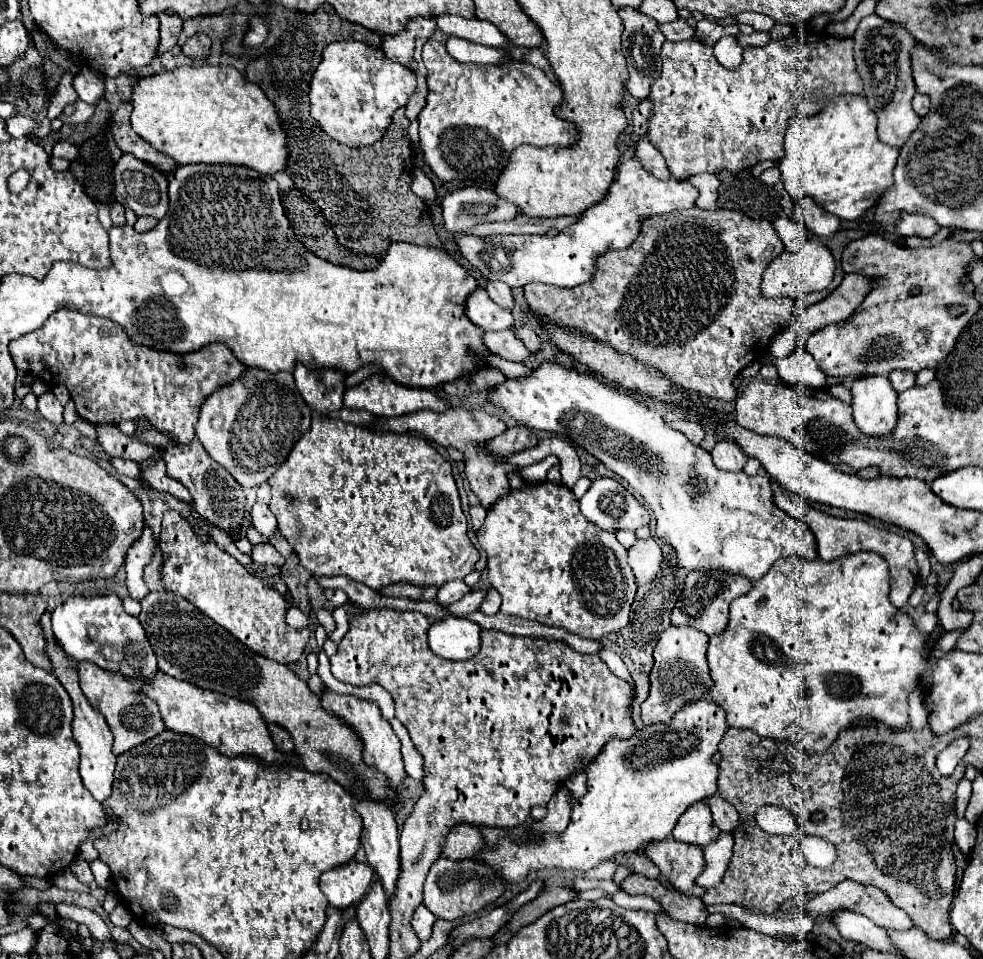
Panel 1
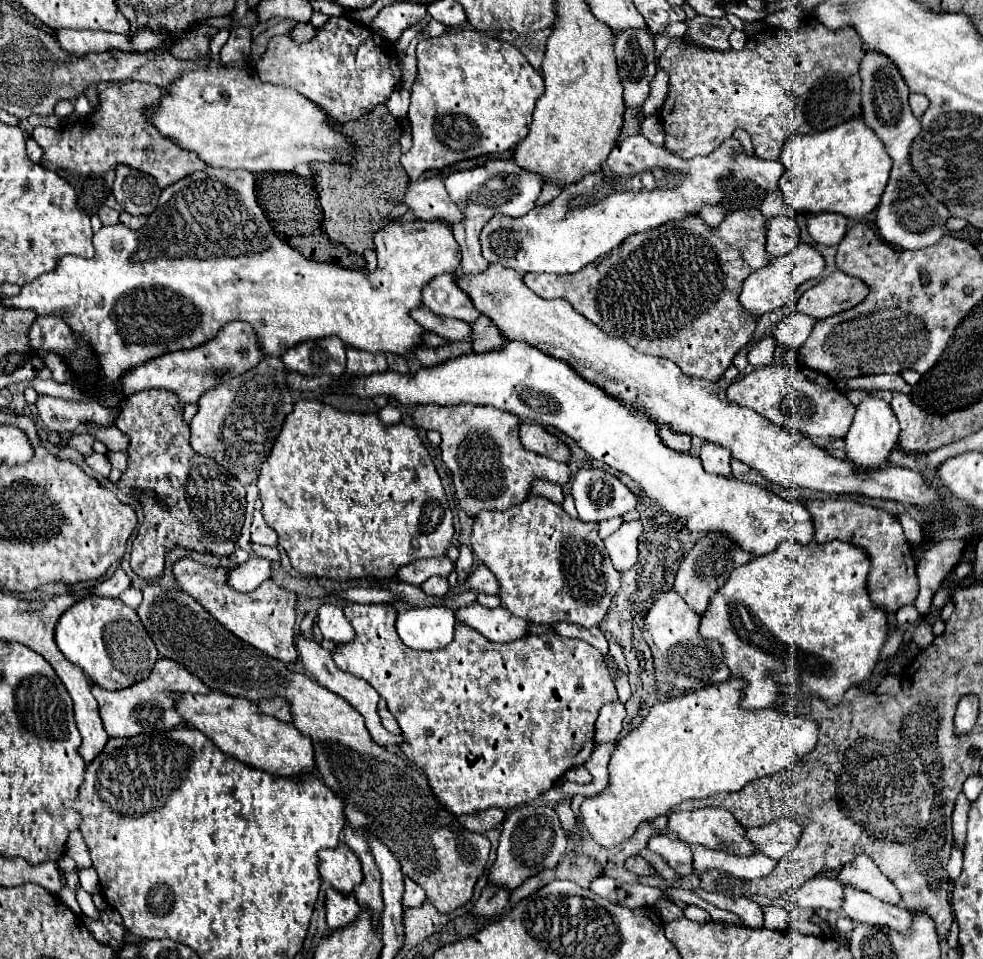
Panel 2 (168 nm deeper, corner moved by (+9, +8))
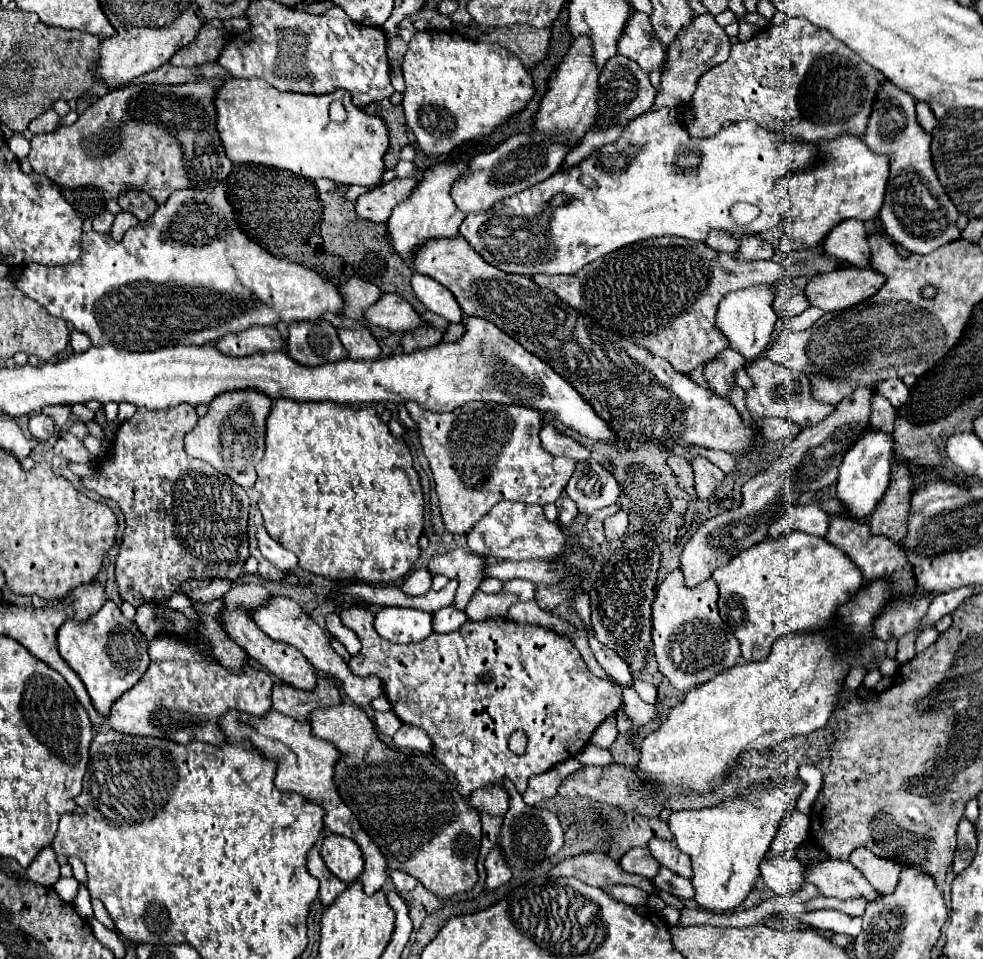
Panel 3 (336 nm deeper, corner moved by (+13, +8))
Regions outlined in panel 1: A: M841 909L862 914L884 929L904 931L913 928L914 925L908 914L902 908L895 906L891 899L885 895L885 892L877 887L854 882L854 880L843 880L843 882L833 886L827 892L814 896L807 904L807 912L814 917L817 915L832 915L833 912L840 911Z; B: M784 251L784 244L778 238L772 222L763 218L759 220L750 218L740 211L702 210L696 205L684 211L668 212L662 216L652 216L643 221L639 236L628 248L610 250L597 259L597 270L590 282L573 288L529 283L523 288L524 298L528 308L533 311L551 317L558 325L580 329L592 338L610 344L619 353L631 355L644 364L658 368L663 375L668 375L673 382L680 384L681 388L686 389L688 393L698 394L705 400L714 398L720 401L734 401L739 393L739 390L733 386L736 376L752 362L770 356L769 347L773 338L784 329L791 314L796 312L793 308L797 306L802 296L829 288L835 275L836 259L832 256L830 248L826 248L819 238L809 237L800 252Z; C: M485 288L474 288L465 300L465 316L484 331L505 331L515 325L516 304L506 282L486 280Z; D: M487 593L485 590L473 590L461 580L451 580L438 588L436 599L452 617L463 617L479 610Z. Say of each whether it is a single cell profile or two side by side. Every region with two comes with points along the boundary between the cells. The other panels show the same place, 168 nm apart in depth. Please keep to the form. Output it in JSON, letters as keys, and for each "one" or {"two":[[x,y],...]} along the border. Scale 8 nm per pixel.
{"A":"one","B":{"two":[[783,251],[764,269],[759,291],[766,298],[788,296],[797,302]]},"C":{"two":[[484,288],[486,294],[491,299],[502,307],[511,309],[514,312]]},"D":{"two":[[472,589],[457,601],[445,606]]}}

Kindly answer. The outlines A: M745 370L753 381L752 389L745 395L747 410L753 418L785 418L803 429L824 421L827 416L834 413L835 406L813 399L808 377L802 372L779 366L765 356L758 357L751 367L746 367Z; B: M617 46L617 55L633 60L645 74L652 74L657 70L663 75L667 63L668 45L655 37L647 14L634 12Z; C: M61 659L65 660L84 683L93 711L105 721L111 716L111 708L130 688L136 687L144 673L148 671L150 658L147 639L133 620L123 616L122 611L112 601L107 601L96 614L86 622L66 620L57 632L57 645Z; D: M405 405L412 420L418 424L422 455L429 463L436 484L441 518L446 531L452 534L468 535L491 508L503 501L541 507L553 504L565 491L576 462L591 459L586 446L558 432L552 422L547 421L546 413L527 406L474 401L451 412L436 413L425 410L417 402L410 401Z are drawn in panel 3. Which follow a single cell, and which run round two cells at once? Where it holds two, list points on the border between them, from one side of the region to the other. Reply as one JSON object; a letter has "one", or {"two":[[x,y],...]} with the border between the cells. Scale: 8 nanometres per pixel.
{"A":"one","B":"one","C":"one","D":{"two":[[546,420],[538,433],[541,445],[554,455],[570,456],[575,462]]}}

